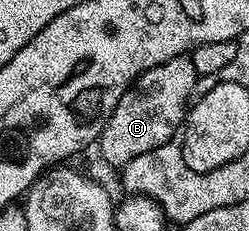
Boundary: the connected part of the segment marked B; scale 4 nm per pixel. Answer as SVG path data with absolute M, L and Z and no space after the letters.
M186 56L173 58L139 74L109 111L110 115L105 115L106 123L104 118L103 126L100 126L104 140L96 140L96 144L120 144L120 168L136 160L136 156L144 156L144 152L152 152L157 146L163 146L181 127L199 78Z

